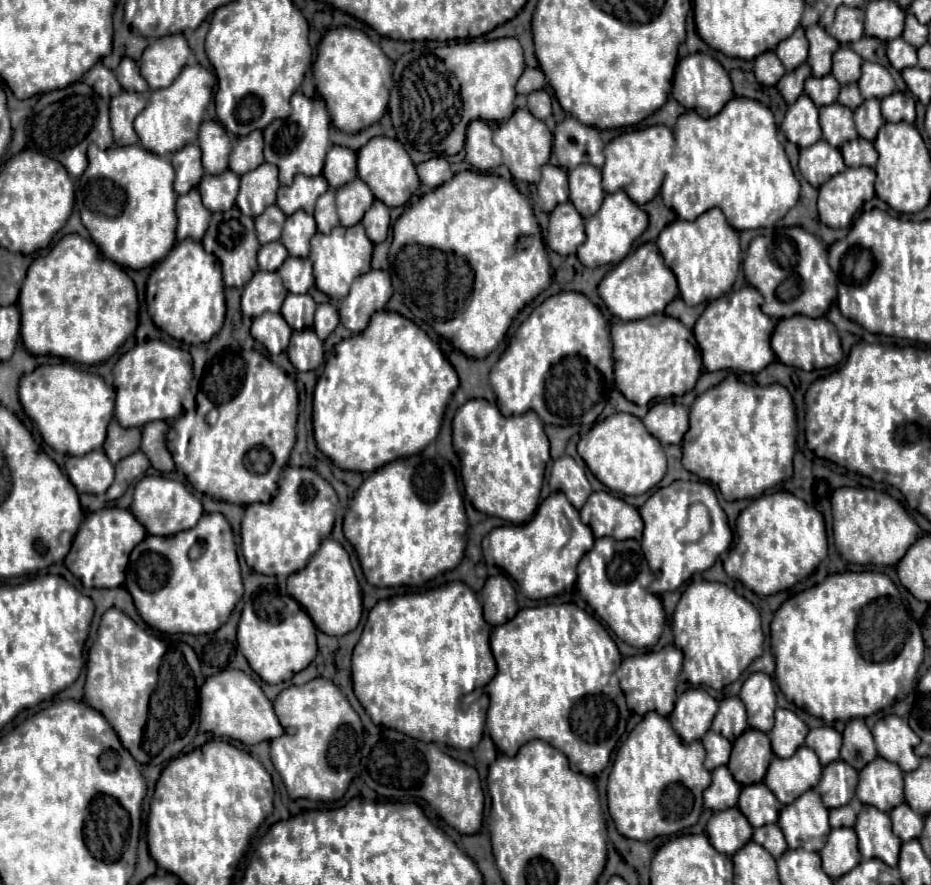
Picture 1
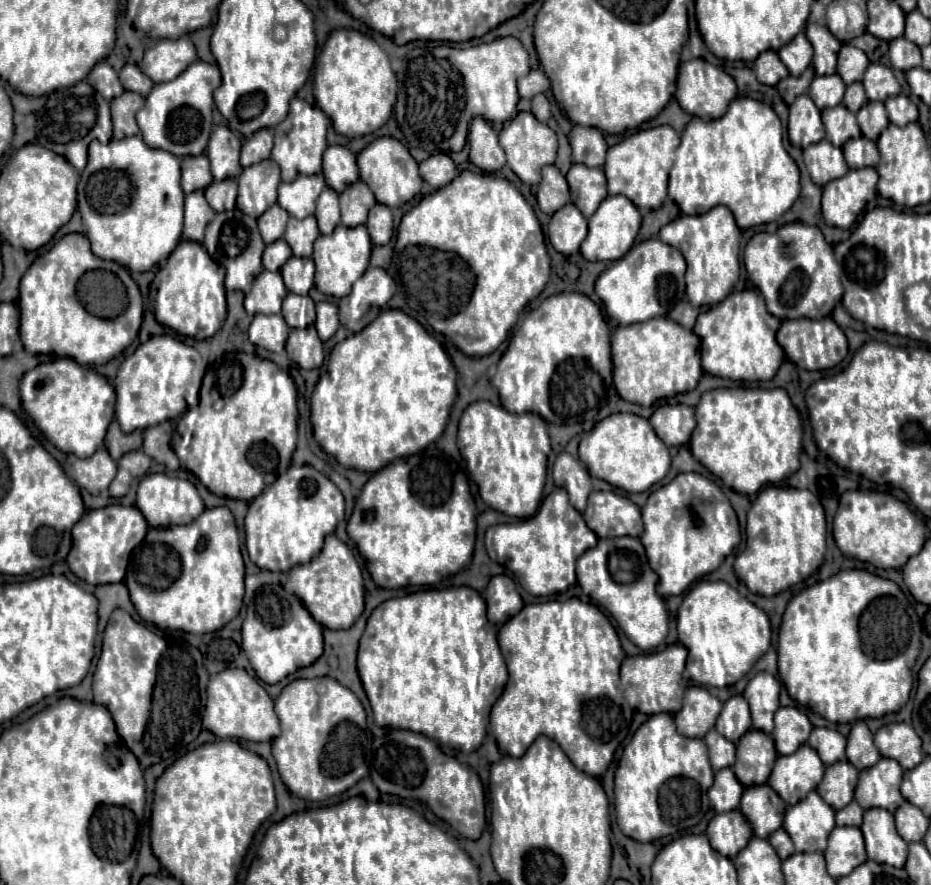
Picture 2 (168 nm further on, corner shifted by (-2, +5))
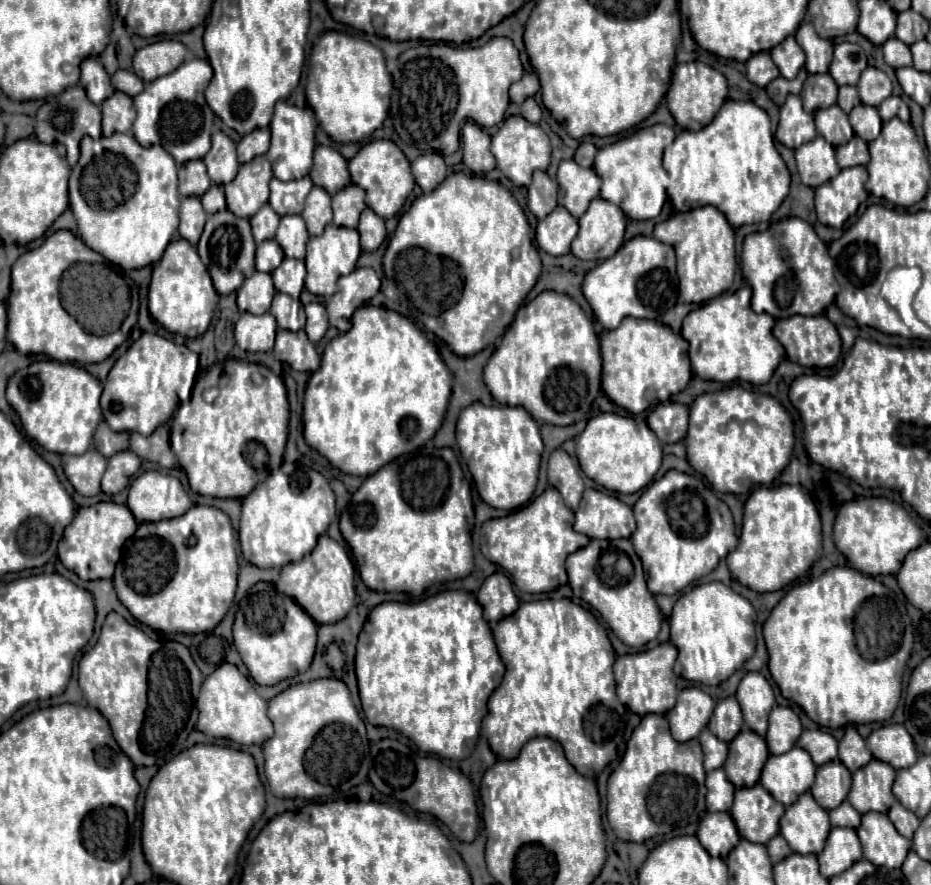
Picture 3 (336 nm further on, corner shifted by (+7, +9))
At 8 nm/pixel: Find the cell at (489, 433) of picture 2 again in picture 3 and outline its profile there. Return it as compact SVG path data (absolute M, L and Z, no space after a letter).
M474 402L464 408L458 418L456 440L462 460L470 464L468 470L474 478L476 490L486 504L504 510L516 510L532 498L544 446L536 420L524 408L484 406Z

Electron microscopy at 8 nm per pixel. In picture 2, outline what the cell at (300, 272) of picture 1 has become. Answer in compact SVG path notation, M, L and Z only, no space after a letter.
M291 256L291 260L287 260L287 264L281 268L281 274L283 274L283 280L285 280L289 292L307 294L313 286L315 264L311 258Z

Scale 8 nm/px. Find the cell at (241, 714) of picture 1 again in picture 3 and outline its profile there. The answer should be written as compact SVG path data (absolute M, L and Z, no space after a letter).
M234 664L218 666L202 684L202 692L198 696L198 722L196 728L214 738L228 738L238 744L262 744L272 734L272 722L268 720L268 704L262 700L252 688L250 680L240 674Z

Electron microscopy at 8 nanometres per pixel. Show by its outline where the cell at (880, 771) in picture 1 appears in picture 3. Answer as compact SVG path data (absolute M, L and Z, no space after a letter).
M870 760L866 768L860 768L852 774L852 788L848 794L848 802L860 812L882 812L890 810L890 804L896 802L892 794L892 784L896 778L896 770L890 764L880 760Z

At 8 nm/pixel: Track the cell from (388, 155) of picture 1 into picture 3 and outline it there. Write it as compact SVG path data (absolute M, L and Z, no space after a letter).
M374 140L362 146L360 152L348 162L348 170L352 182L366 190L368 208L374 208L374 212L378 212L378 216L382 216L384 220L394 218L402 210L408 194L414 188L410 162L392 140Z

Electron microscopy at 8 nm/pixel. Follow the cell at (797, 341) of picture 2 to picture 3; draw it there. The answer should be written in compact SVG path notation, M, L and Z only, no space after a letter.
M790 316L778 320L774 326L774 336L784 346L786 356L792 362L808 368L830 368L836 364L842 352L838 330L826 316Z

